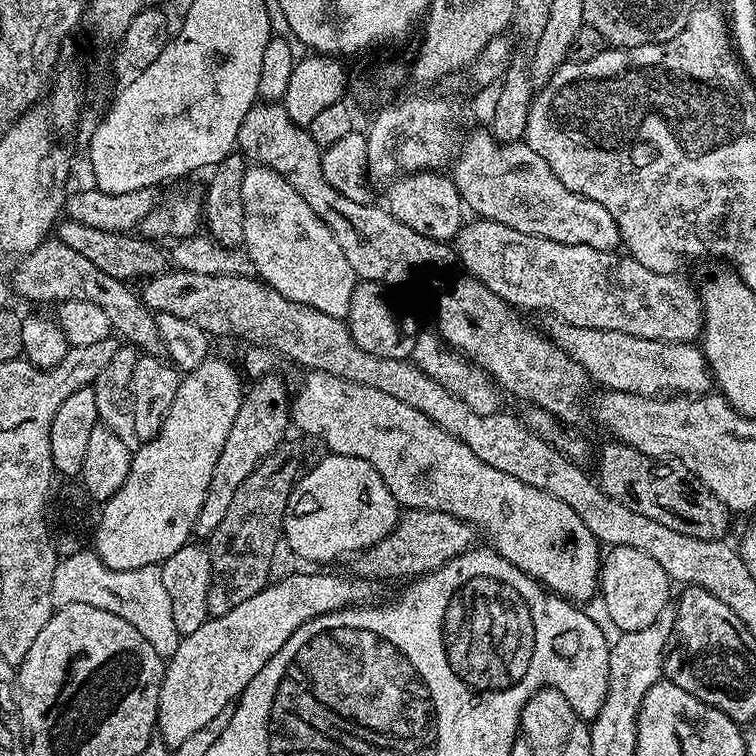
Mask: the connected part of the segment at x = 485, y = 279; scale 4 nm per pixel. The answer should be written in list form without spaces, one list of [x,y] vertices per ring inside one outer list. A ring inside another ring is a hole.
[[[476,218],[473,221],[473,224],[465,223],[456,234],[454,251],[459,263],[465,272],[470,273],[474,278],[478,278],[487,288],[494,290],[494,294],[498,294],[498,298],[502,298],[505,302],[512,305],[513,308],[517,310],[534,308],[538,312],[553,312],[551,315],[555,319],[564,320],[567,324],[586,326],[594,330],[622,330],[622,334],[634,334],[634,338],[650,338],[651,340],[674,342],[675,344],[690,344],[701,339],[706,319],[701,293],[699,291],[695,292],[686,281],[679,280],[681,278],[679,275],[667,276],[666,274],[651,272],[646,270],[646,266],[642,266],[642,262],[638,262],[632,256],[621,254],[616,250],[607,252],[606,250],[594,250],[594,246],[586,246],[585,244],[554,242],[550,238],[538,238],[534,234],[522,234],[522,230],[510,230],[510,226],[502,226],[493,220]]]

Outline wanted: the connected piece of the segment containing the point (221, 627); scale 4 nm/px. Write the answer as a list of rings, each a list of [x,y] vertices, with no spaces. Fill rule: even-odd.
[[[308,570],[312,572],[292,572],[280,581],[269,582],[261,592],[246,598],[242,606],[234,606],[230,614],[209,618],[194,634],[183,637],[174,650],[174,654],[167,657],[162,678],[162,690],[158,694],[158,714],[156,726],[161,739],[169,748],[179,748],[190,738],[198,735],[206,726],[215,723],[222,712],[227,713],[239,701],[240,696],[250,686],[254,674],[286,646],[286,638],[298,630],[306,622],[318,618],[322,614],[337,612],[343,608],[364,606],[372,596],[373,585],[369,581],[348,576],[335,576],[332,570]]]

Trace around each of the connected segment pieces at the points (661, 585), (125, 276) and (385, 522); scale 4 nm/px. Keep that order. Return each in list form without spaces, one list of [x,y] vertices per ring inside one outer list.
[[[634,546],[608,548],[603,553],[598,596],[604,599],[604,612],[617,633],[646,630],[646,626],[650,626],[650,622],[654,622],[658,614],[669,607],[668,587],[670,581],[666,570],[662,570],[650,554],[634,550]]]
[[[71,218],[61,219],[58,224],[58,239],[66,246],[70,246],[70,250],[78,250],[78,254],[90,258],[90,262],[94,262],[98,270],[106,270],[110,278],[118,278],[125,282],[133,282],[132,280],[143,282],[169,267],[170,256],[165,249],[164,252],[160,249],[163,247],[151,239],[132,235],[136,234],[98,230],[94,226],[86,226]]]
[[[335,454],[325,457],[325,460],[318,461],[309,472],[307,469],[297,479],[288,499],[288,513],[284,515],[283,539],[292,547],[294,555],[309,560],[312,566],[328,566],[331,560],[340,560],[348,555],[351,557],[365,548],[372,548],[394,530],[402,515],[394,494],[390,494],[386,482],[382,482],[378,470],[374,470],[370,462]]]

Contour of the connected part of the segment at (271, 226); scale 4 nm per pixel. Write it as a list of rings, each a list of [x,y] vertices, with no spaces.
[[[252,164],[246,168],[242,179],[242,203],[245,206],[242,248],[252,261],[255,275],[292,302],[302,302],[314,310],[322,310],[322,314],[347,317],[350,298],[358,283],[356,271],[350,262],[346,262],[346,254],[342,254],[342,246],[338,246],[330,226],[326,226],[326,222],[314,214],[306,198],[302,198],[302,194],[298,194],[298,190],[294,190],[294,186],[282,178],[282,174],[264,164]]]

